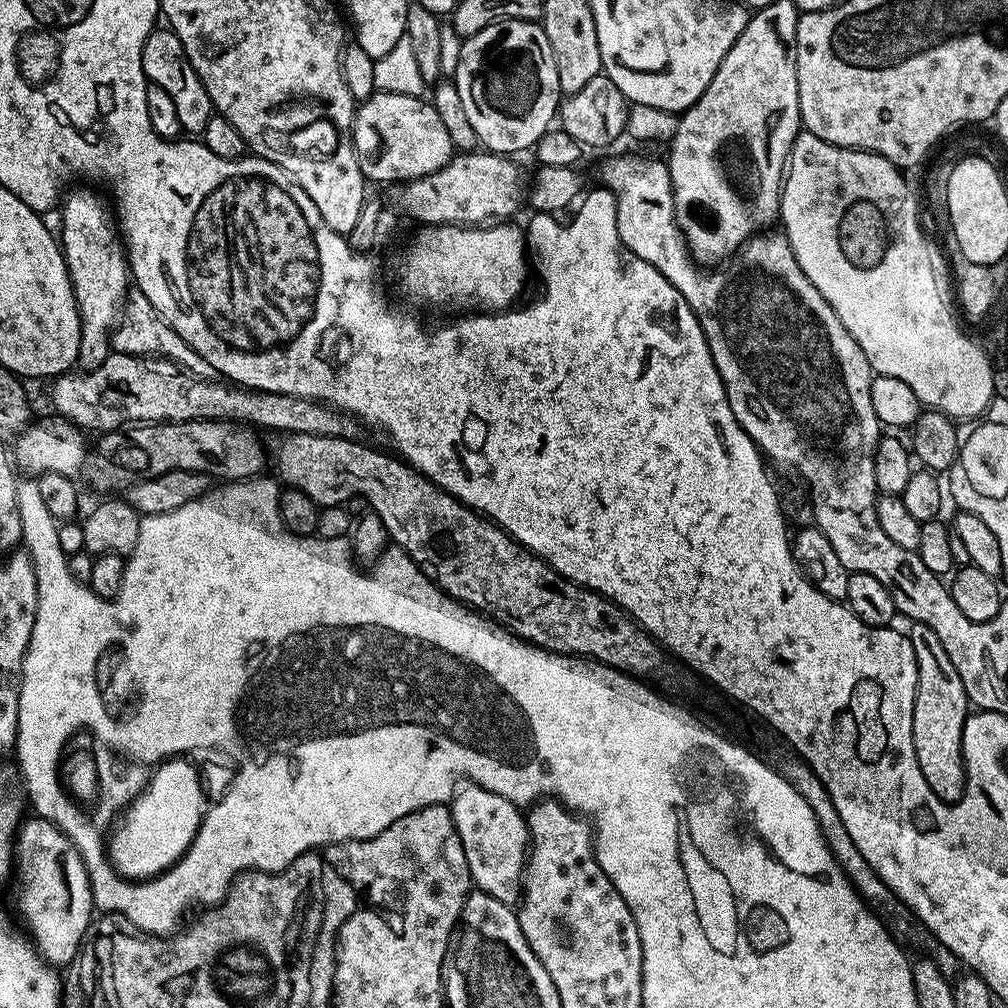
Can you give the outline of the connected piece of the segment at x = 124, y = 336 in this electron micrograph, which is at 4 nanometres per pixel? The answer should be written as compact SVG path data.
M138 290L129 291L122 309L122 315L118 323L113 327L110 337L110 348L112 352L121 352L127 356L155 356L174 362L181 370L188 373L189 376L197 376L199 380L211 380L214 373L210 362L202 358L191 348L188 343L158 314L158 310Z

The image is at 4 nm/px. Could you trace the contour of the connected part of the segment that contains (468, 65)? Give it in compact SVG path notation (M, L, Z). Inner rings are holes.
M499 20L478 30L478 34L467 37L460 46L454 83L477 141L487 151L501 154L535 149L542 134L553 127L562 99L550 38L546 38L539 23L530 20Z

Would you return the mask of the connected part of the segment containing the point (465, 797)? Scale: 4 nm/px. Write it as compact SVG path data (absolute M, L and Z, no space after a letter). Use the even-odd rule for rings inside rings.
M467 786L450 800L450 811L460 844L464 847L468 874L476 880L516 880L526 864L530 833L526 816L517 805L479 786ZM521 812L521 813L520 813Z

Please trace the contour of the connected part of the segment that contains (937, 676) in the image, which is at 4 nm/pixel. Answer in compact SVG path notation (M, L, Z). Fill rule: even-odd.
M914 624L908 634L908 641L914 650L918 682L912 702L912 737L918 766L926 786L934 790L938 799L946 804L956 804L964 797L964 788L968 784L968 774L964 771L964 722L970 715L970 701L954 670L954 662L946 655L942 641L930 626Z

